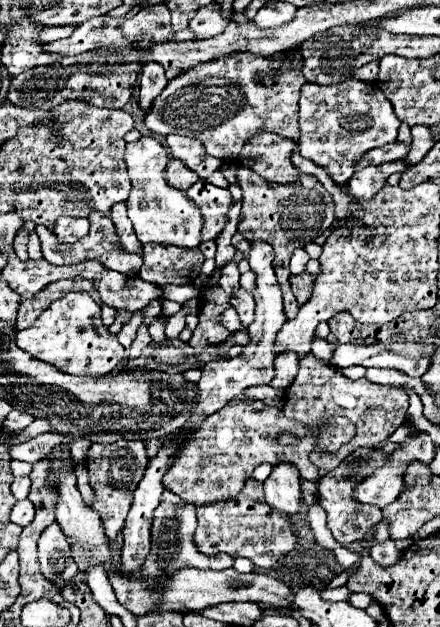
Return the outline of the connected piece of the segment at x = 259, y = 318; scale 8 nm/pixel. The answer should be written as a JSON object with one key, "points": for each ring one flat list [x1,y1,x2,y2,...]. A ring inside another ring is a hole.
{"points":[[253,242,251,252,249,252,249,264,251,270,257,274,257,288,253,290,255,296,255,320,249,326,249,332,253,336,253,344,245,346,245,352,239,354,237,358,217,358,201,368,201,380,199,380,199,390,201,396,197,398,197,408,193,408,189,422,183,426,183,432,193,432,199,428,201,420,205,416,221,410,231,398,241,396,241,392,249,386,259,386,259,384,269,384,273,378,273,338,281,330,281,324,287,320,283,312,283,302,281,302,281,288,273,272,273,248,267,242]]}

